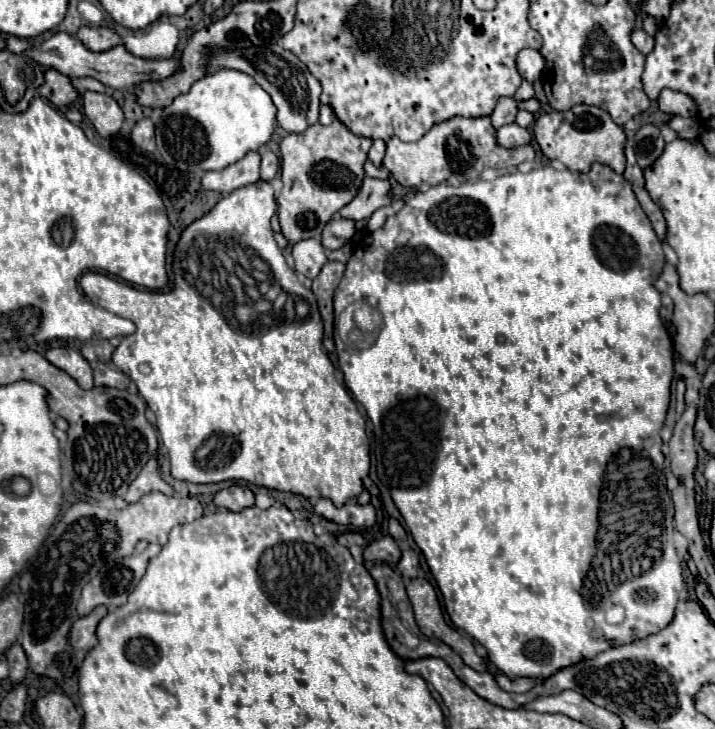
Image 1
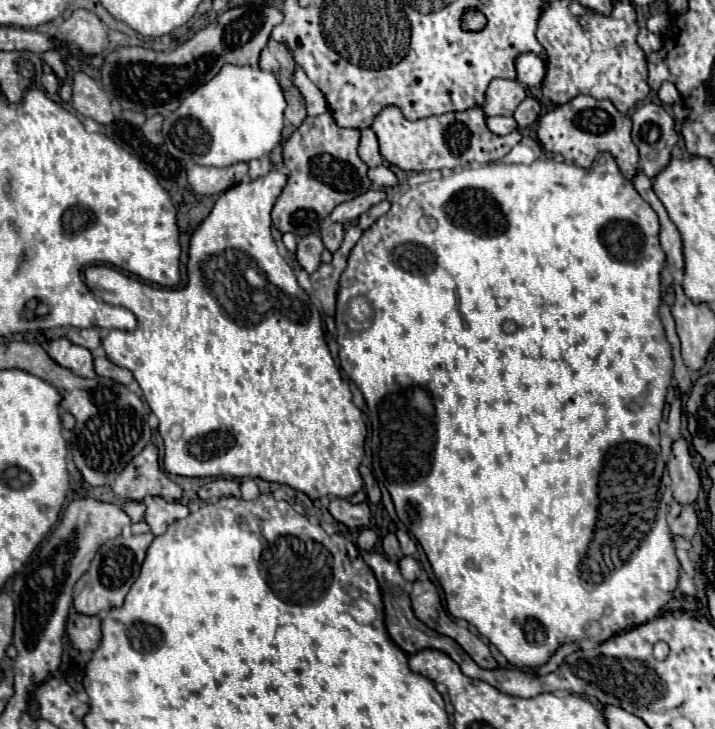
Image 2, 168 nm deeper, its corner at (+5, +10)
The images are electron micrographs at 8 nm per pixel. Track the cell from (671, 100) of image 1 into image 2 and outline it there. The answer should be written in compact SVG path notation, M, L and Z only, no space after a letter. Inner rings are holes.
M664 82L658 90L658 98L664 102L664 104L674 104L680 100L680 94L676 90L676 86L672 82Z

